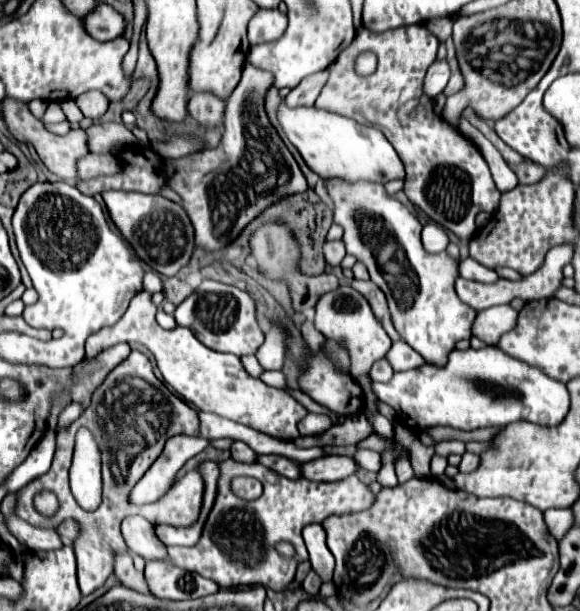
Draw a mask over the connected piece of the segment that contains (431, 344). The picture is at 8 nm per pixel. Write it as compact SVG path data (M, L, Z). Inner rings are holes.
M329 179L327 189L335 203L335 223L345 229L343 241L347 253L367 265L371 281L385 293L397 333L425 359L425 363L445 367L455 343L471 337L471 325L477 315L469 305L461 303L455 293L459 263L447 251L427 253L423 249L421 223L397 199L387 195L383 185ZM385 241L391 245L385 245ZM379 243L385 247L379 247Z

